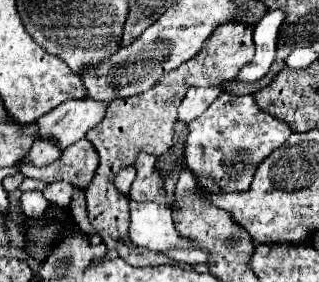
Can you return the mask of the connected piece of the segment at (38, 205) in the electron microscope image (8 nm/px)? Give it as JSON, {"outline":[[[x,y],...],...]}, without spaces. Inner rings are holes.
{"outline":[[[22,192],[22,210],[28,218],[42,218],[50,208],[50,202],[42,196],[42,192]]]}

